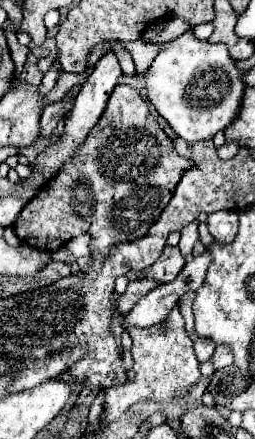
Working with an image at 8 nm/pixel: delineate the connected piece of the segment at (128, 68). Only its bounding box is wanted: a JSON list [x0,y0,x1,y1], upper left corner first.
[113,49,135,75]

